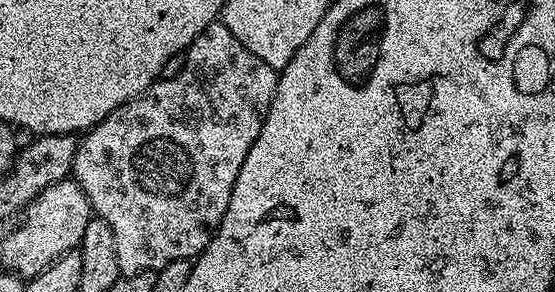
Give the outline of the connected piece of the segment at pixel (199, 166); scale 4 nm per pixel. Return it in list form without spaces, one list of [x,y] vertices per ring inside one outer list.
[[[221,22],[207,26],[190,43],[190,47],[186,49],[184,55],[186,61],[180,74],[176,74],[176,78],[155,80],[151,88],[144,90],[136,98],[124,102],[116,110],[112,110],[112,114],[108,114],[108,118],[104,118],[95,128],[89,129],[78,140],[72,179],[82,187],[84,194],[88,194],[88,202],[93,215],[104,218],[104,222],[108,222],[108,226],[112,226],[112,234],[116,238],[116,258],[123,276],[152,272],[168,266],[168,262],[176,262],[177,260],[193,261],[206,249],[208,242],[213,238],[214,232],[224,218],[224,210],[228,210],[228,202],[232,198],[232,186],[236,186],[236,174],[240,174],[240,166],[244,166],[244,158],[248,158],[248,150],[252,150],[252,142],[256,142],[264,118],[272,106],[272,98],[276,94],[279,77],[276,69],[268,66],[268,62],[260,62],[260,58],[256,58],[256,54],[252,54],[252,50],[244,50],[244,46],[240,46],[240,42],[236,42],[232,30],[228,30],[228,26],[224,26]]]

